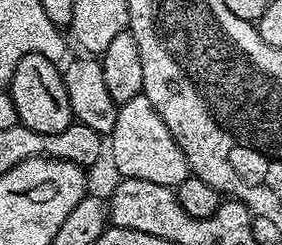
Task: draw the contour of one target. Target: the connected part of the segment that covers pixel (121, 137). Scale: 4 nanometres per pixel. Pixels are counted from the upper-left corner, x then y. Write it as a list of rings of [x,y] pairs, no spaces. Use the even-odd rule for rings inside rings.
[[[143,92],[121,102],[110,140],[108,147],[112,149],[112,161],[121,178],[145,179],[174,189],[190,175],[183,151]]]

